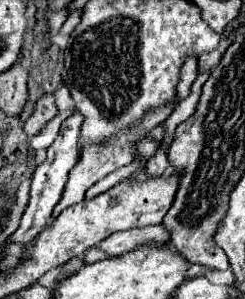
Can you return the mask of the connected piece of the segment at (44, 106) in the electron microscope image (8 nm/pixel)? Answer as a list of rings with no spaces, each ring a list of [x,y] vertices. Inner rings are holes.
[[[44,94],[42,98],[38,98],[38,102],[36,102],[32,114],[30,114],[30,118],[24,122],[24,134],[26,134],[28,138],[32,138],[34,134],[38,134],[40,128],[42,128],[50,118],[56,116],[56,112],[58,112],[58,110],[56,110],[54,96],[52,96],[52,94]]]

